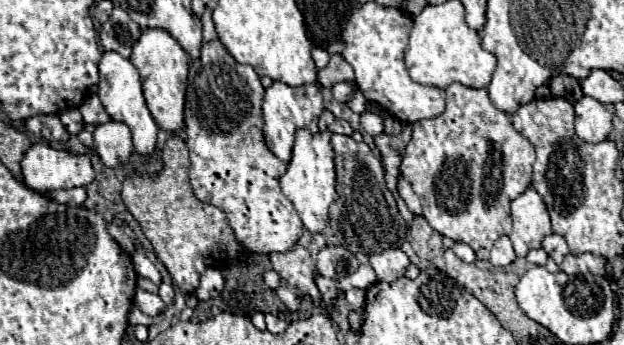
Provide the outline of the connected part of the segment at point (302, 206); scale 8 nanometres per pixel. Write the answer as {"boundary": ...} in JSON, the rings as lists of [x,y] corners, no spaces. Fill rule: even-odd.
{"boundary":[[[298,129],[296,131],[296,141],[294,141],[294,153],[288,163],[288,171],[280,179],[280,187],[284,195],[294,203],[302,223],[306,229],[312,233],[324,231],[328,225],[328,207],[332,201],[338,199],[338,193],[334,189],[334,149],[330,145],[330,131],[306,131]]]}

